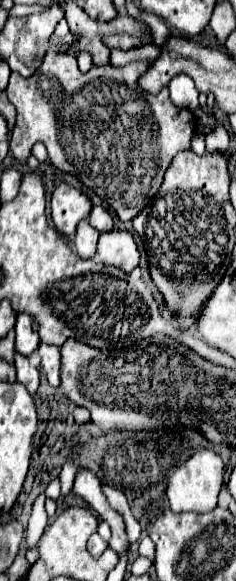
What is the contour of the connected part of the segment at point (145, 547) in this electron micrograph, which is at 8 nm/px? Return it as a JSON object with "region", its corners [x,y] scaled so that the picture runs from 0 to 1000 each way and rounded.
{"region":[[[614,921],[597,924],[589,933],[589,955],[653,964],[657,959],[657,940],[631,923]]]}

